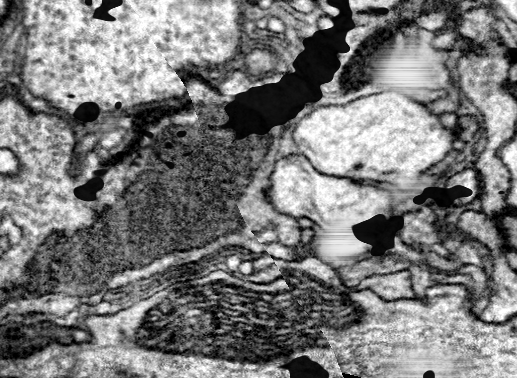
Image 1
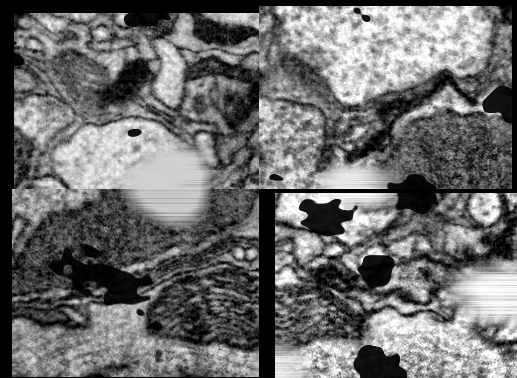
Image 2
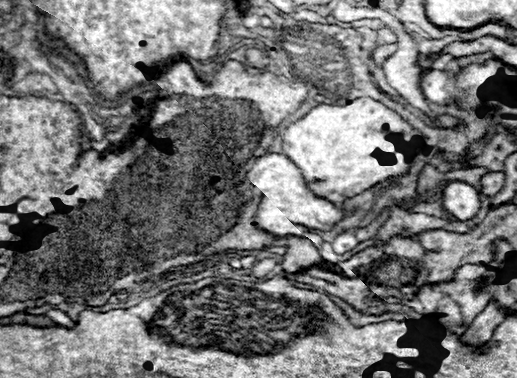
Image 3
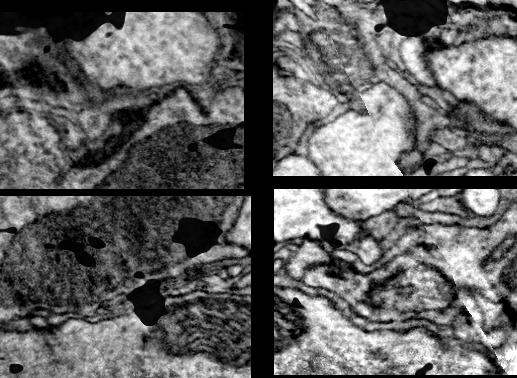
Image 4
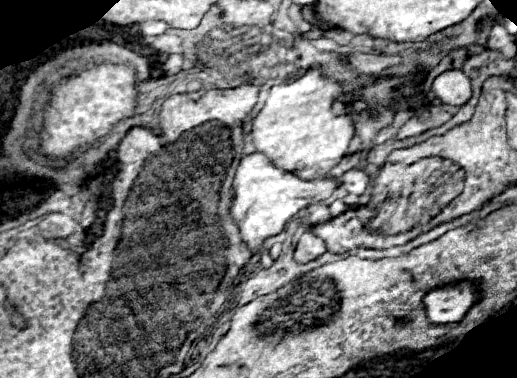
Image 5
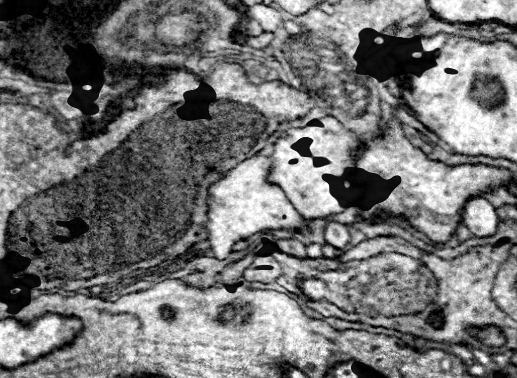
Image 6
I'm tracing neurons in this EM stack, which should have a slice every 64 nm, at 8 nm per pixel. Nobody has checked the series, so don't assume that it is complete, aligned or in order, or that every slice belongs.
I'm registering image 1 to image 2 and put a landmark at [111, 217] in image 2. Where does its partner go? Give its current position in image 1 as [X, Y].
[104, 228]

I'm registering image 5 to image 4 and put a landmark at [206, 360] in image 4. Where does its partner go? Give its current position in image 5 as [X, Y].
[303, 344]

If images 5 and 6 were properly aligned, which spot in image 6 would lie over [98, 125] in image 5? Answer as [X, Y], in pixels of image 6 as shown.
[163, 45]

